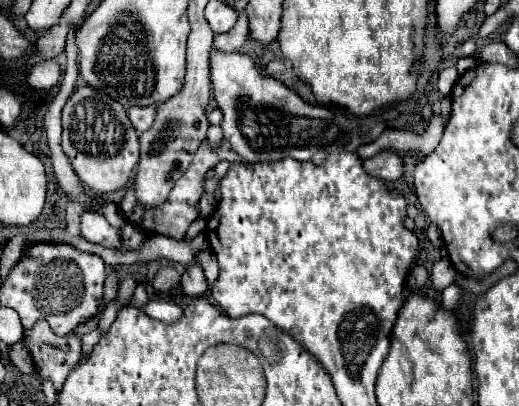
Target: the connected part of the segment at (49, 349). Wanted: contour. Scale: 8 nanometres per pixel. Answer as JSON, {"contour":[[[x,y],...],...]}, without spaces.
{"contour":[[[37,320],[35,326],[25,332],[23,342],[33,352],[39,376],[51,378],[55,388],[61,390],[67,374],[81,360],[81,340],[77,340],[75,334],[61,338],[45,326],[45,320]]]}

